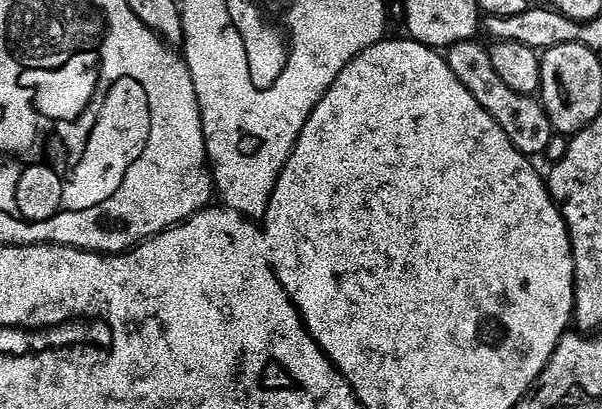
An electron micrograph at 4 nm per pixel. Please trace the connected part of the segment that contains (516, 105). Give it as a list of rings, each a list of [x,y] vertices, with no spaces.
[[[478,41],[452,44],[444,58],[460,85],[464,85],[464,89],[468,89],[472,97],[476,97],[476,101],[492,117],[492,121],[496,121],[496,125],[504,129],[508,141],[512,141],[521,155],[535,157],[534,155],[542,155],[549,149],[550,138],[555,138],[556,132],[550,124],[550,118],[546,116],[546,110],[537,98],[516,93],[508,89],[504,81],[500,81],[496,69],[492,69],[490,53],[485,46],[482,48]]]

